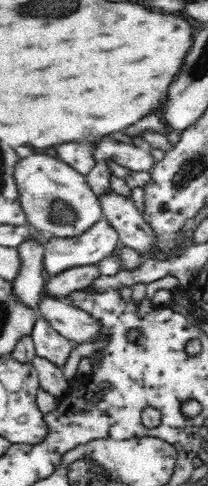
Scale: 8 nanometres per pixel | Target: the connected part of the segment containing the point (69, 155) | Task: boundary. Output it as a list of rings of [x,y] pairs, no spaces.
[[[66,142],[55,146],[55,157],[67,163],[69,167],[75,169],[79,174],[86,175],[93,170],[96,165],[94,157],[94,142]]]

